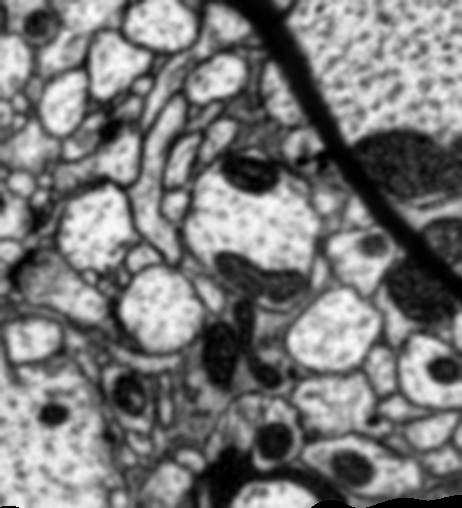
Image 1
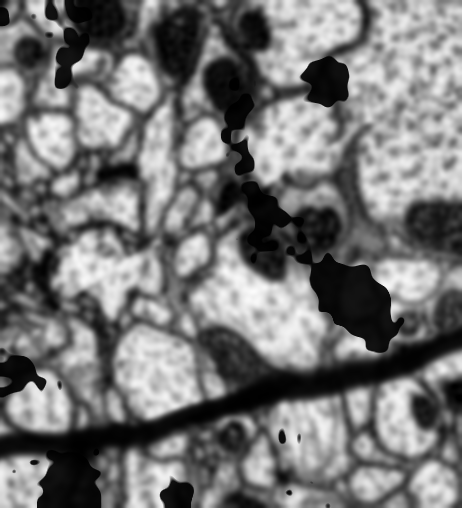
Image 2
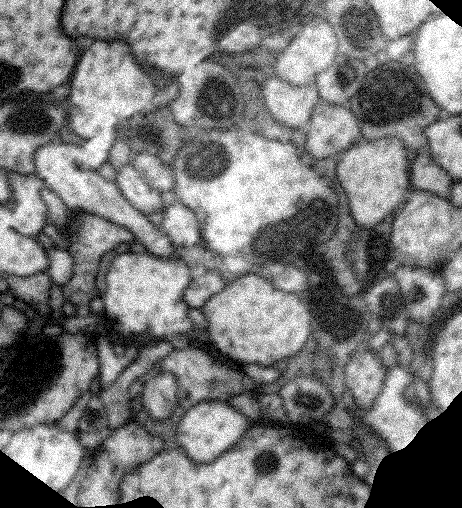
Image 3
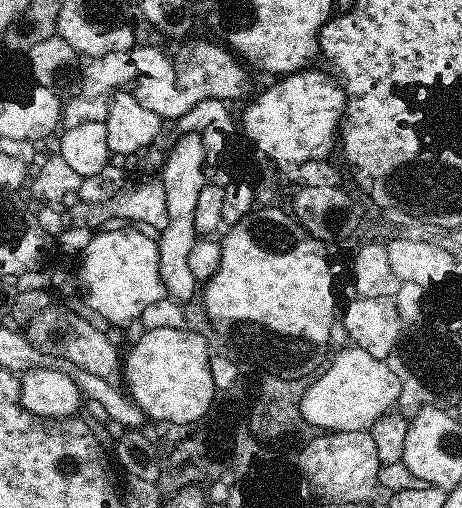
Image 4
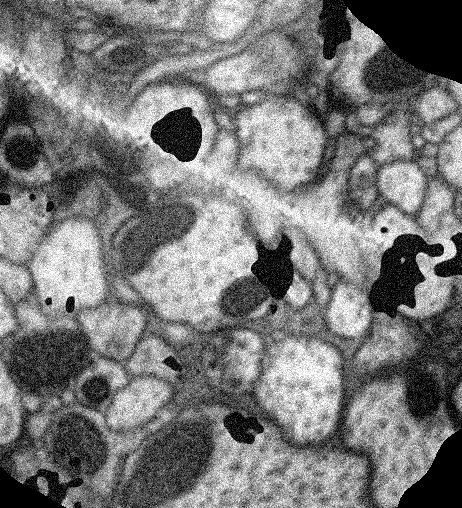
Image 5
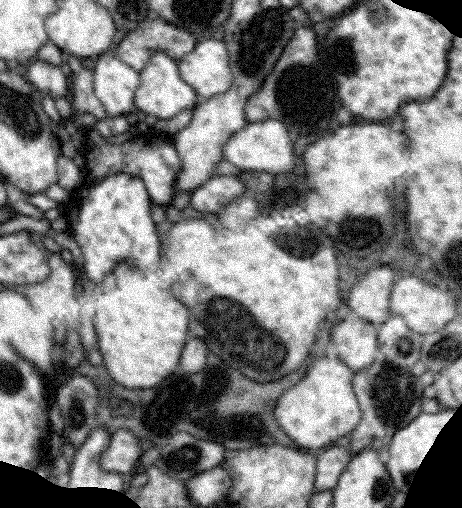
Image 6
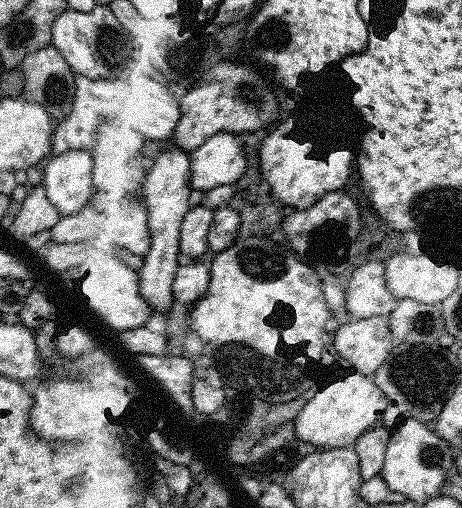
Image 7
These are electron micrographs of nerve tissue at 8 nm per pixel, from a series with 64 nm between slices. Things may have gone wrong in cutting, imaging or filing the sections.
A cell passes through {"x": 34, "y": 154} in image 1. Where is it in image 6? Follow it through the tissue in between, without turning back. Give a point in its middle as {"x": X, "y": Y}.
{"x": 84, "y": 98}

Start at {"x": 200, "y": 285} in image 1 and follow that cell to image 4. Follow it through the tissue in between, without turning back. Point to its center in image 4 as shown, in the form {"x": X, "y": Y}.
{"x": 225, "y": 373}

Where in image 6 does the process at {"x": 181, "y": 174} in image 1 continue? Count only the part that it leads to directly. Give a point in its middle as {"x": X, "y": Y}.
{"x": 223, "y": 189}

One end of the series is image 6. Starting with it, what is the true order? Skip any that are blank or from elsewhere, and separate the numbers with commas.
6, 2, 3, 7, 4, 5, 1

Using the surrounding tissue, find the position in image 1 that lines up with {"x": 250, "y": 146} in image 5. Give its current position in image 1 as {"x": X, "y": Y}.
{"x": 124, "y": 244}

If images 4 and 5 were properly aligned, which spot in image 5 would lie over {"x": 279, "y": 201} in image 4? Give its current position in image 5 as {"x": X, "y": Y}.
{"x": 268, "y": 323}

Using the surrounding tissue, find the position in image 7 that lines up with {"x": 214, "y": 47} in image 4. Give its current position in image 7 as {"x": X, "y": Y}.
{"x": 231, "y": 77}

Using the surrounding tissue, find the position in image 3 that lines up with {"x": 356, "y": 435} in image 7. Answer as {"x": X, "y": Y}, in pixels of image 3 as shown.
{"x": 405, "y": 184}

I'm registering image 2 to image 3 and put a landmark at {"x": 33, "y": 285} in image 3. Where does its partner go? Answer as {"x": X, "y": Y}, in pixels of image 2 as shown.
{"x": 32, "y": 168}

